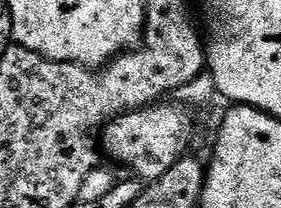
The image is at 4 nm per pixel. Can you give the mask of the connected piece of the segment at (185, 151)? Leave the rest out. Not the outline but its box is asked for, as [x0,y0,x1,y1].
[102,102,196,182]

